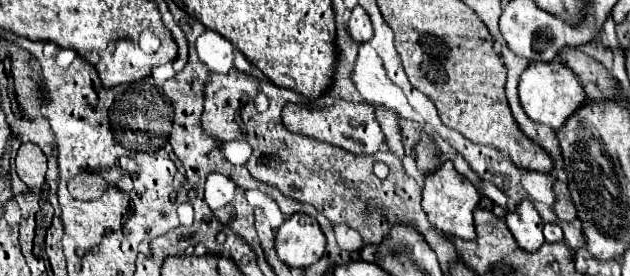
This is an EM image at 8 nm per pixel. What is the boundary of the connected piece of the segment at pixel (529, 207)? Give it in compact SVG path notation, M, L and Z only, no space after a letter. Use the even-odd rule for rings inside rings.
M523 200L521 204L515 206L515 210L507 212L505 224L515 236L517 244L527 252L535 252L545 242L543 232L541 232L543 220L529 200Z

